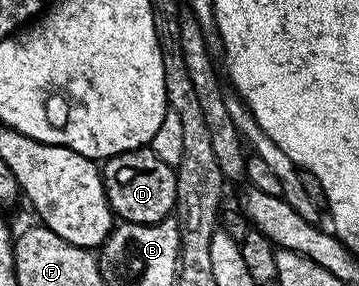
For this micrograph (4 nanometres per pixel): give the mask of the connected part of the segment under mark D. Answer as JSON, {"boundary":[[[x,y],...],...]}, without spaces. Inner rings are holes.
{"boundary":[[[143,147],[133,149],[132,151],[124,151],[116,153],[105,158],[106,165],[101,166],[102,182],[104,183],[104,191],[106,198],[110,204],[115,218],[122,221],[131,221],[132,223],[140,223],[141,225],[151,225],[152,223],[160,223],[167,220],[175,212],[176,209],[176,175],[174,174],[175,166],[164,163],[164,159],[160,159],[160,155],[156,155],[153,148]]]}

